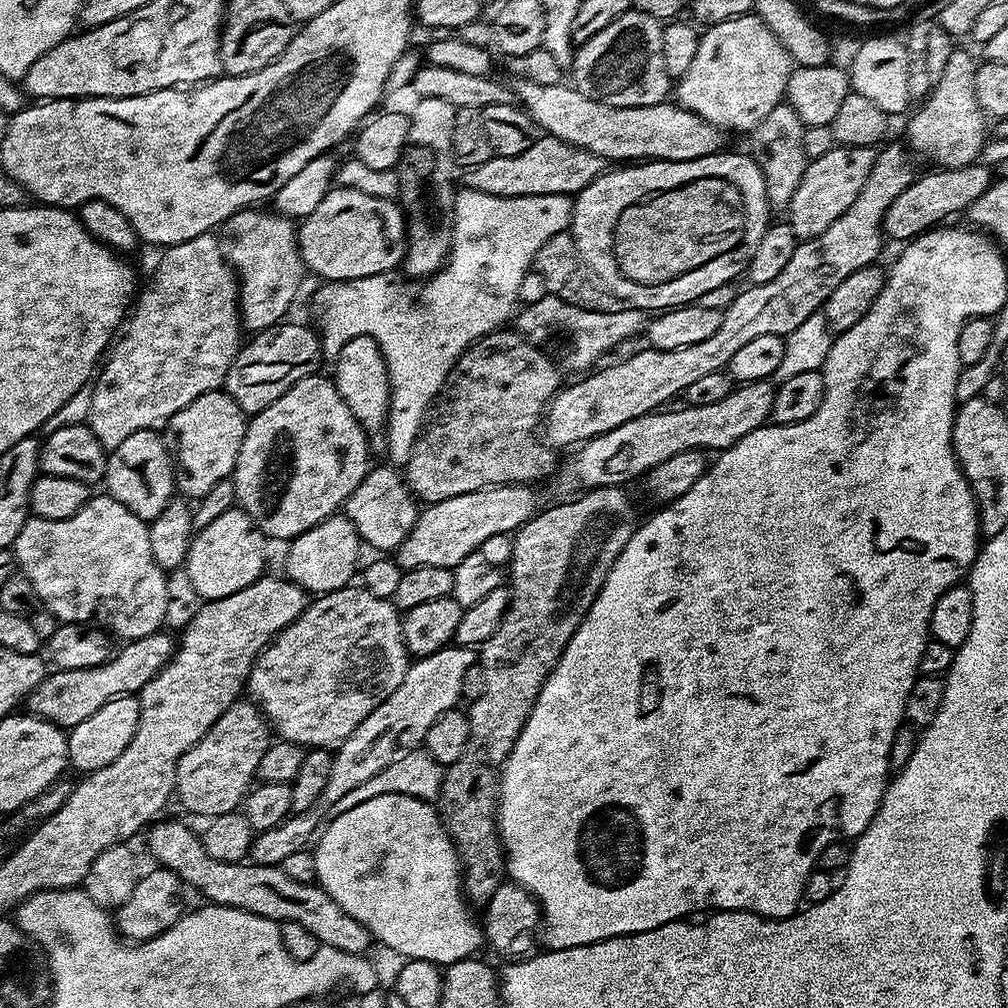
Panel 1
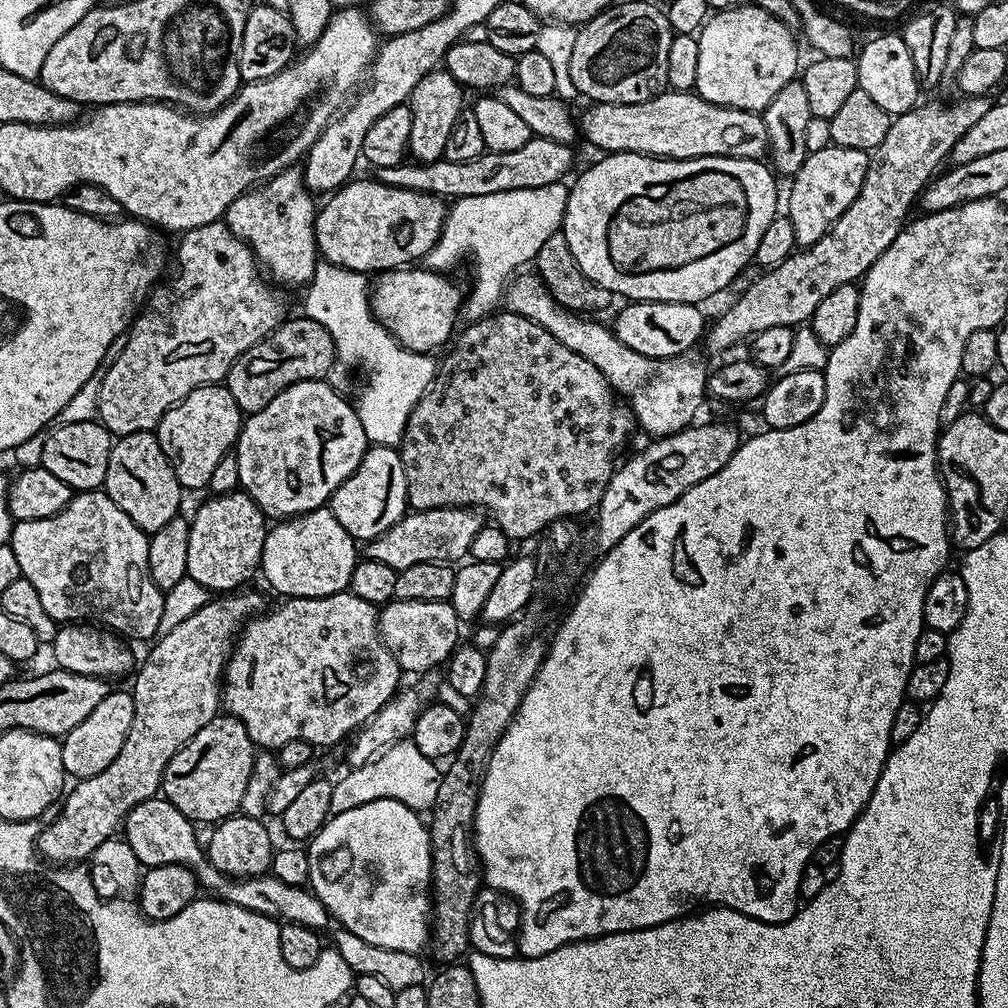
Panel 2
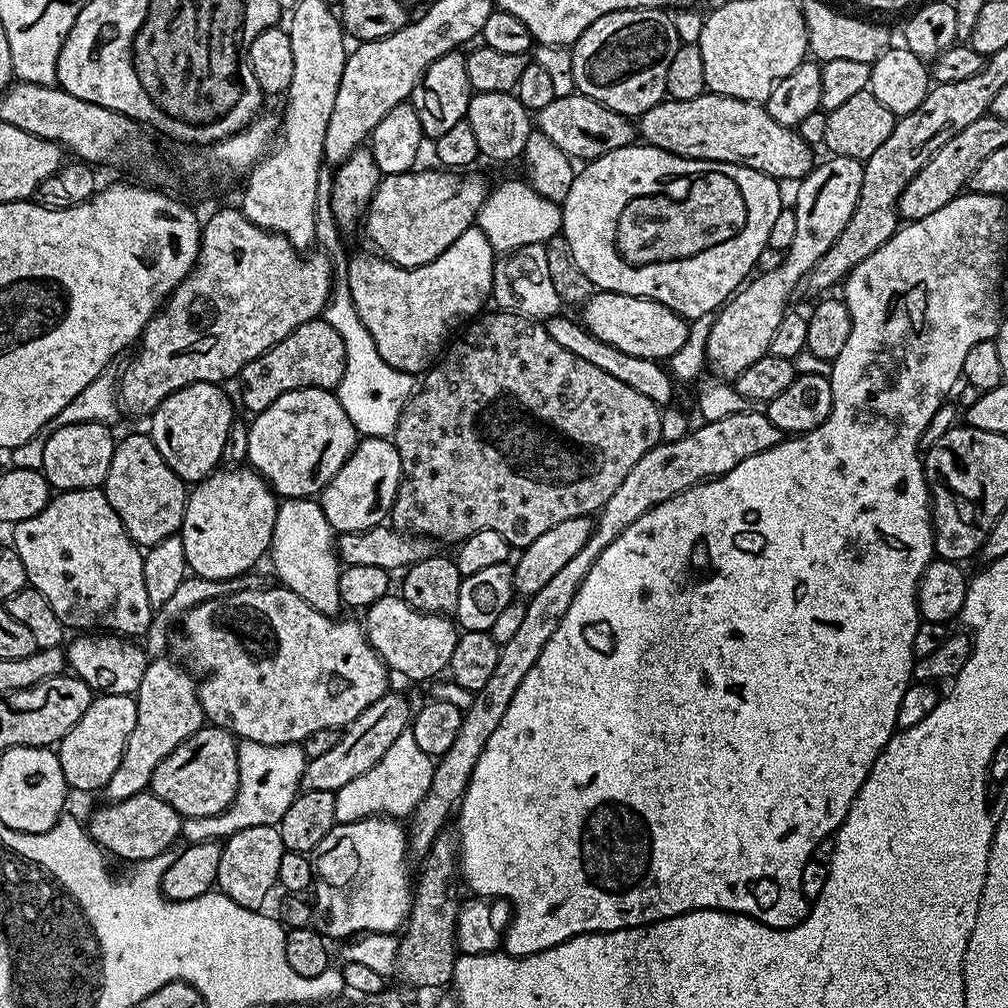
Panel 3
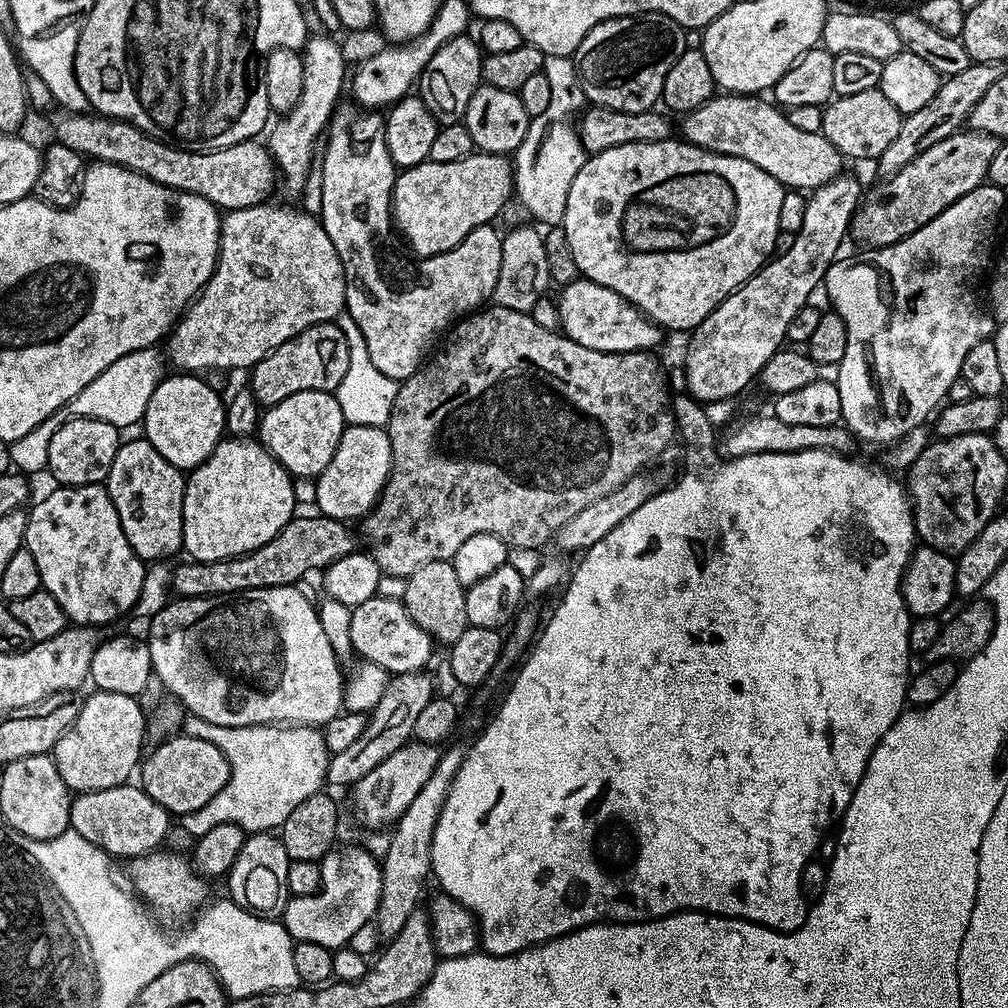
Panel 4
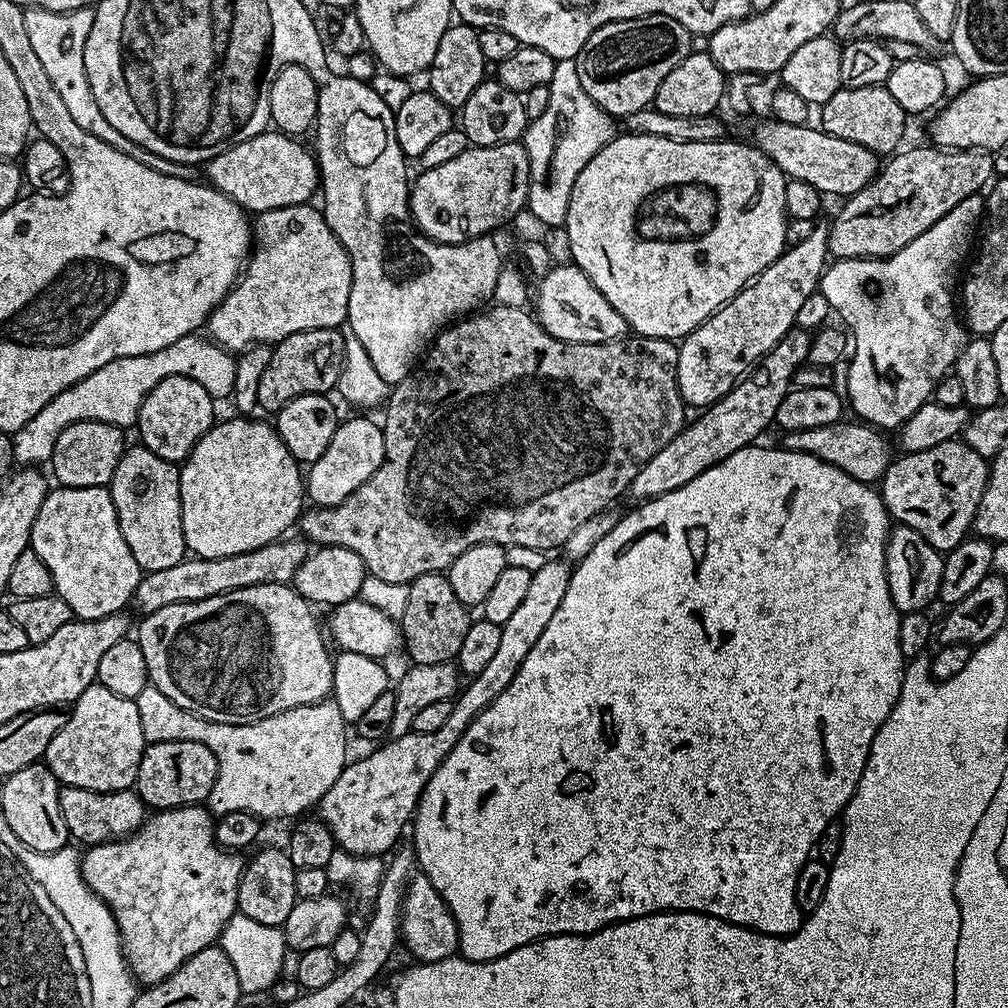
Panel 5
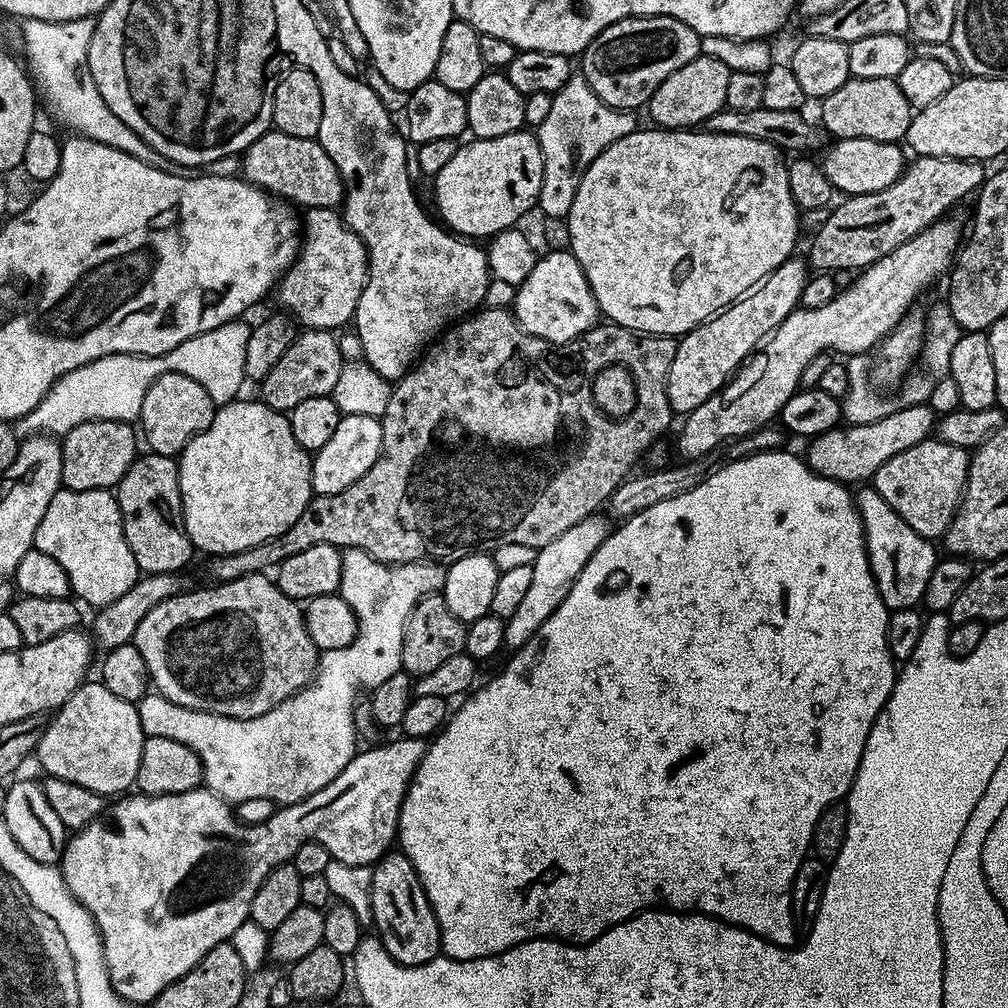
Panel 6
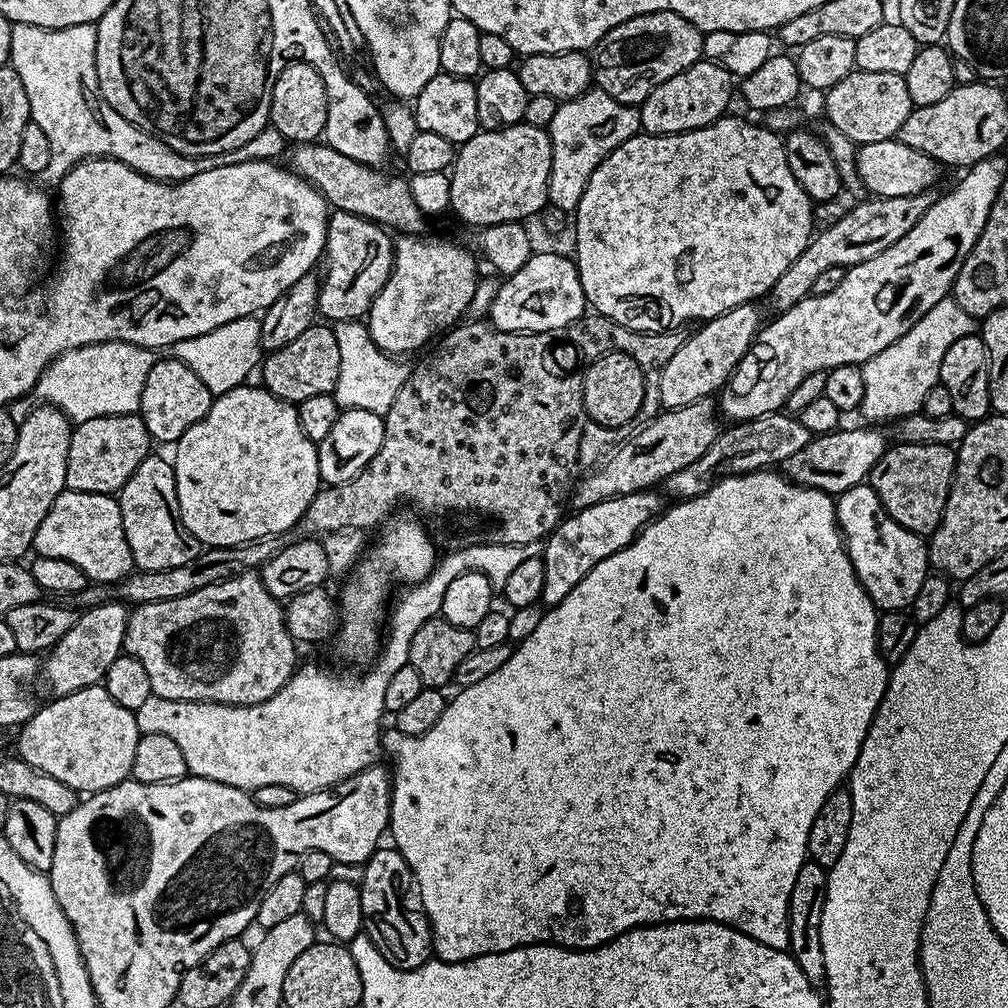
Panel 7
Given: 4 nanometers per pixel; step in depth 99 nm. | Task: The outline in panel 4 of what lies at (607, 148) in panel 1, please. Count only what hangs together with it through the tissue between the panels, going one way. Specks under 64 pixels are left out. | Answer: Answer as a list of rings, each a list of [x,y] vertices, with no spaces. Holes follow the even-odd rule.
[[[717,94],[698,110],[683,117],[683,139],[705,148],[707,152],[746,158],[758,170],[766,170],[770,178],[788,190],[811,190],[841,175],[840,152],[824,137],[823,132],[806,134],[788,121],[787,115],[771,99],[756,94]]]

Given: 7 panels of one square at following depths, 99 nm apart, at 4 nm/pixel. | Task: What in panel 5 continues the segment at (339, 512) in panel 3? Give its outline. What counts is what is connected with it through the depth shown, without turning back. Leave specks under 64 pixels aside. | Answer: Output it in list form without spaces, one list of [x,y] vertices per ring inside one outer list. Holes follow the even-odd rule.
[[[356,414],[349,420],[341,419],[334,430],[334,438],[330,438],[330,446],[322,450],[322,458],[312,463],[306,472],[306,496],[313,505],[329,508],[354,494],[384,457],[384,429],[379,423],[367,420],[367,415]]]

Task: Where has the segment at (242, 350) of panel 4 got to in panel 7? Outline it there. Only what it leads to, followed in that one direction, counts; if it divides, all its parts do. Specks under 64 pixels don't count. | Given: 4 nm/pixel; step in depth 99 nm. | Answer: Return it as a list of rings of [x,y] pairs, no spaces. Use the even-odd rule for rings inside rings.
[[[333,211],[328,218],[328,243],[326,245],[328,269],[325,270],[324,276],[322,272],[320,280],[319,315],[328,322],[359,321],[361,318],[367,317],[368,307],[374,302],[378,290],[382,290],[382,286],[390,278],[393,251],[393,237],[381,225],[372,220],[364,220],[361,216],[355,216],[349,212]]]

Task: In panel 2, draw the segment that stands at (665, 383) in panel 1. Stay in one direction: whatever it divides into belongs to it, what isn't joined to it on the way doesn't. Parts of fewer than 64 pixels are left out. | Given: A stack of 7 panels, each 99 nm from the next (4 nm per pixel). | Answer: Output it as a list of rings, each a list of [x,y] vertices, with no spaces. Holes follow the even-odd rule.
[[[961,95],[960,100],[952,100],[949,104],[924,104],[917,103],[915,108],[909,112],[895,117],[886,130],[886,138],[878,142],[878,146],[873,148],[866,166],[866,178],[862,182],[862,190],[858,190],[858,198],[850,202],[850,206],[832,223],[832,229],[825,234],[822,239],[813,244],[801,247],[799,250],[787,256],[786,259],[777,266],[769,268],[734,302],[734,306],[724,308],[721,316],[716,321],[711,321],[706,332],[706,344],[712,352],[724,352],[727,348],[735,346],[739,340],[747,341],[762,330],[770,330],[770,326],[786,326],[795,329],[797,326],[804,326],[809,323],[818,310],[818,302],[826,298],[826,294],[831,294],[838,290],[838,286],[856,284],[878,262],[878,258],[898,238],[898,234],[906,221],[909,219],[908,211],[912,204],[917,203],[918,197],[928,184],[928,181],[937,175],[939,166],[943,160],[947,161],[952,155],[952,147],[990,110],[994,102],[991,95],[986,96],[965,96]]]

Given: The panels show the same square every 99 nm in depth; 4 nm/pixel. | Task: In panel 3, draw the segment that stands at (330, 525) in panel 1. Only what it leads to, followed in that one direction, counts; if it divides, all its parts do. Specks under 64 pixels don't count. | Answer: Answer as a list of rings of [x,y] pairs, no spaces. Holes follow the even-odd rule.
[[[284,498],[277,503],[276,506],[276,521],[274,522],[274,534],[272,535],[272,547],[270,549],[270,560],[272,556],[272,568],[276,571],[276,576],[283,587],[288,588],[294,594],[298,594],[298,598],[305,600],[310,606],[313,606],[319,613],[324,613],[327,616],[335,617],[341,613],[343,604],[341,595],[338,594],[338,578],[340,577],[341,564],[339,562],[338,550],[336,547],[336,533],[326,521],[325,512],[321,510],[319,501],[314,498]]]

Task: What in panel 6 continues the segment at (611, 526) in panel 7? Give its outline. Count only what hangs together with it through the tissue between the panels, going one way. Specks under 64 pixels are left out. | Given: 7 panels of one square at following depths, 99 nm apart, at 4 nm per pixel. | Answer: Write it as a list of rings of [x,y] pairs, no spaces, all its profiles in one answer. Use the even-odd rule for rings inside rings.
[[[604,514],[582,518],[582,522],[578,522],[578,526],[570,526],[570,530],[558,534],[558,538],[554,538],[554,542],[538,549],[536,560],[531,564],[534,575],[530,581],[528,593],[521,605],[518,606],[518,610],[514,610],[514,614],[504,625],[505,649],[515,650],[521,648],[526,642],[530,642],[530,638],[536,636],[542,622],[546,622],[546,618],[550,618],[550,614],[554,614],[554,610],[558,610],[558,606],[562,606],[566,594],[570,594],[572,583],[578,578],[578,574],[582,574],[586,562],[590,562],[590,558],[596,553],[598,546],[602,546],[602,542],[606,542],[610,531],[610,523],[608,524],[607,519],[609,520],[609,517]]]

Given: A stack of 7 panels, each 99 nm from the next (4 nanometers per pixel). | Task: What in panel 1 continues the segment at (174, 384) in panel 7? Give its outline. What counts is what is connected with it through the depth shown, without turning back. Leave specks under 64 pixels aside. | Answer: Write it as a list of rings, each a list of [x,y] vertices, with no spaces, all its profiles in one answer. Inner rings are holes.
[[[224,390],[202,394],[194,398],[190,406],[178,410],[178,414],[169,418],[162,430],[164,443],[172,455],[175,487],[179,491],[181,488],[185,497],[199,498],[218,482],[229,479],[236,471],[236,459],[245,427],[246,414]]]

